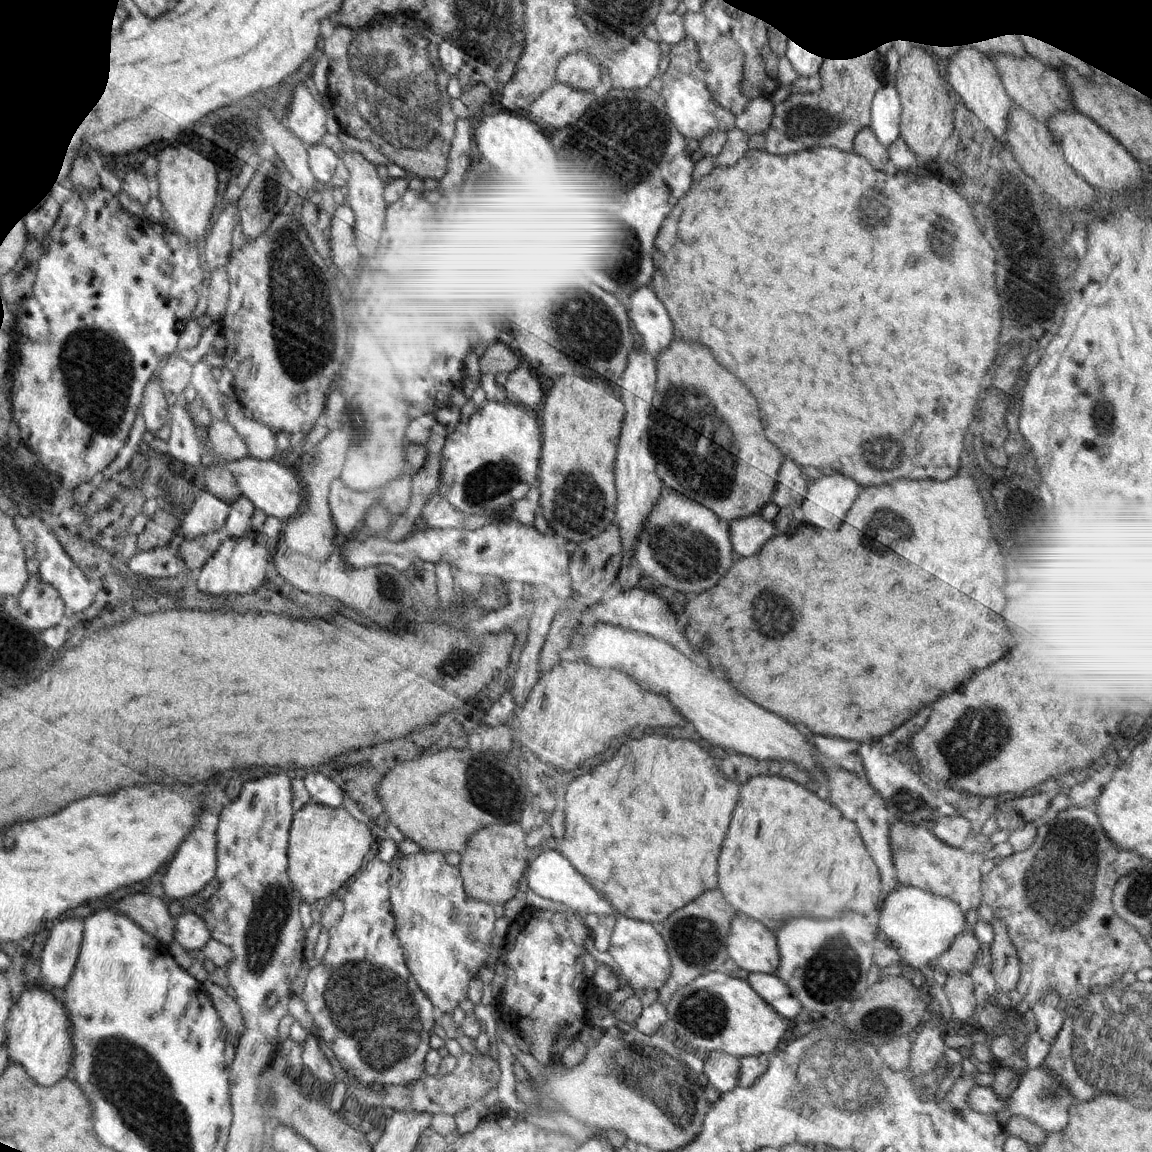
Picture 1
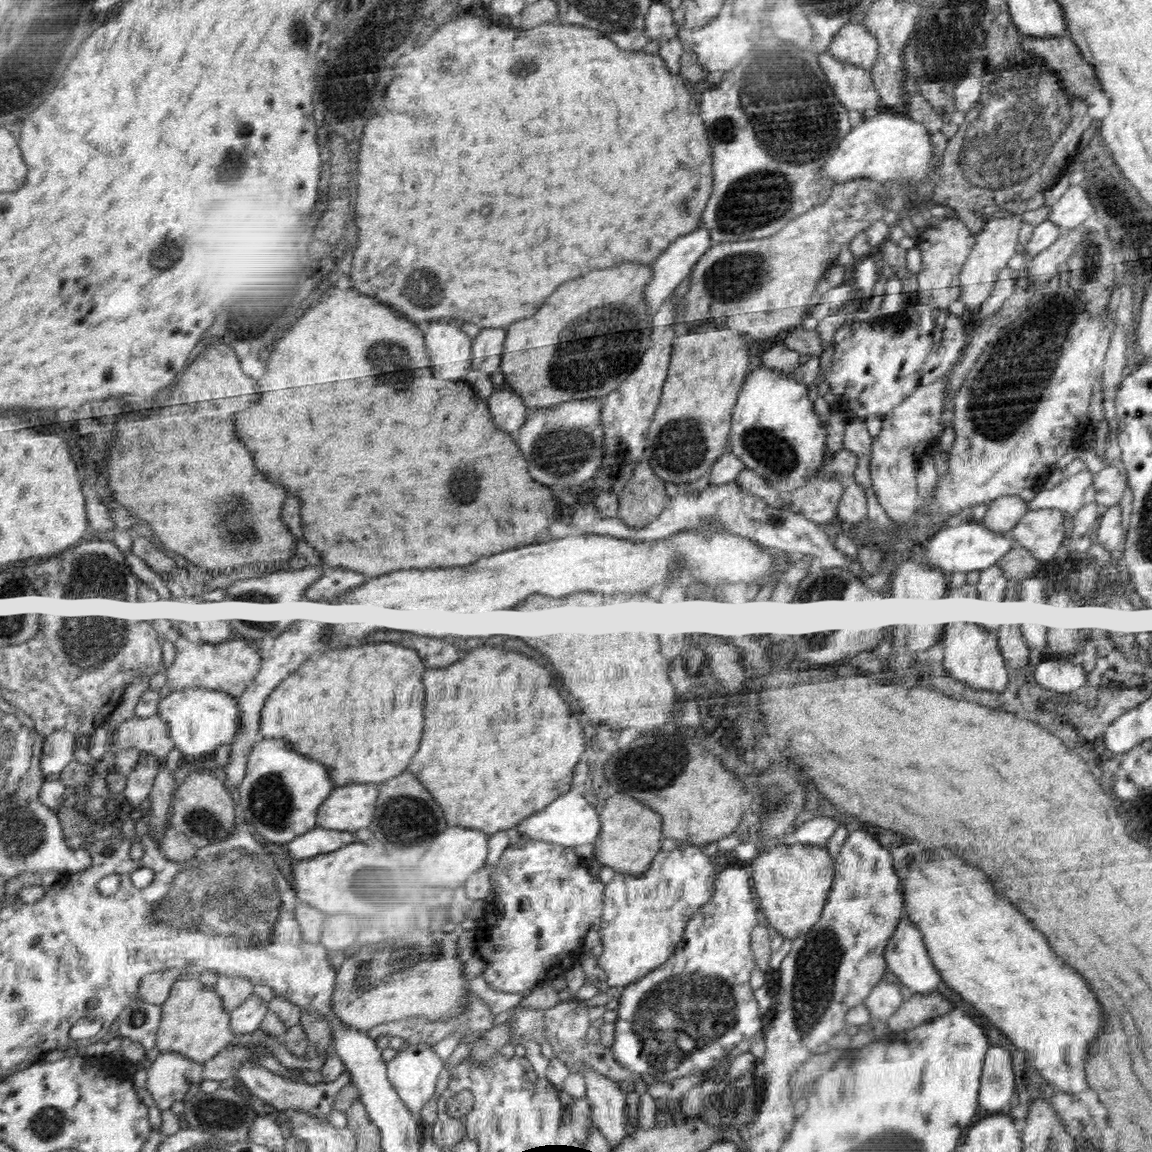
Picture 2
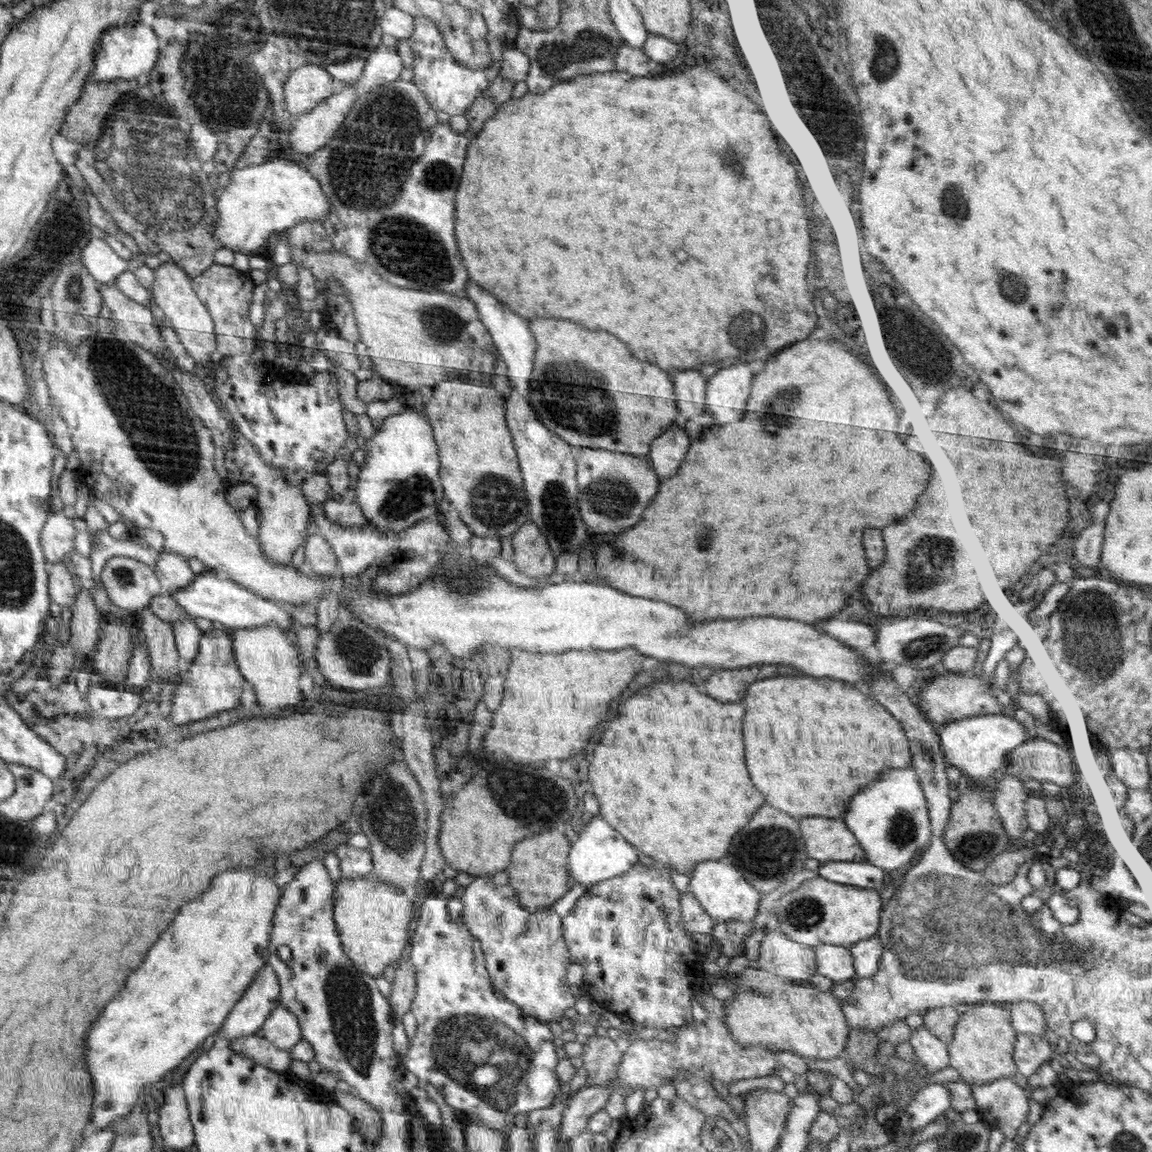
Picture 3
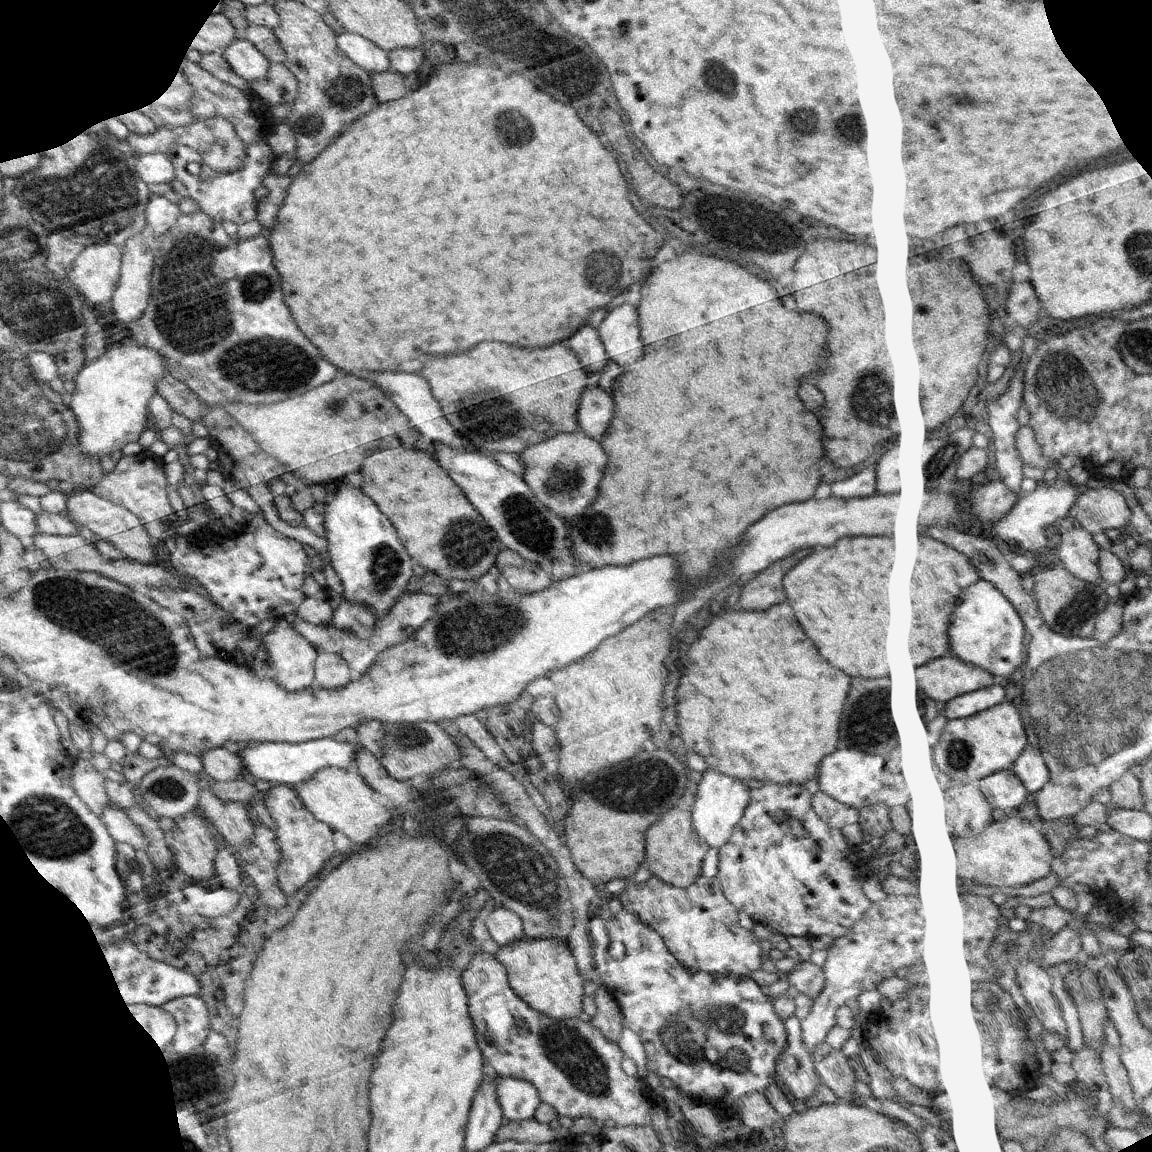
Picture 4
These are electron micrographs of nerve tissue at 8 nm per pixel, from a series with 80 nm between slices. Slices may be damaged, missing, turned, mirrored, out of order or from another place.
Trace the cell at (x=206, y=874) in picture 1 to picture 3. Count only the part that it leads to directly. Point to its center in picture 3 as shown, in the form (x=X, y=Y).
(x=259, y=1002)

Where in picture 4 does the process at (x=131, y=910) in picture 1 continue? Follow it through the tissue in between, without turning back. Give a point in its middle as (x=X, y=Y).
(x=530, y=1130)

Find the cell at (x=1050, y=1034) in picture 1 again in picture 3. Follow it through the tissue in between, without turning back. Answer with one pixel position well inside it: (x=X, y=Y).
(x=1130, y=766)

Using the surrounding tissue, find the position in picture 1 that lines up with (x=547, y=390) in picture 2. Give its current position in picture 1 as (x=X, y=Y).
(x=726, y=502)

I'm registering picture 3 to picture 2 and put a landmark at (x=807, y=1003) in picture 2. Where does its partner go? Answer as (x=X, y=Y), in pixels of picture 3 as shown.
(x=359, y=1039)

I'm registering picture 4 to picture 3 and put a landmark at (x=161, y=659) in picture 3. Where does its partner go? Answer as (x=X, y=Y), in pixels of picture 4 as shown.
(x=242, y=841)

